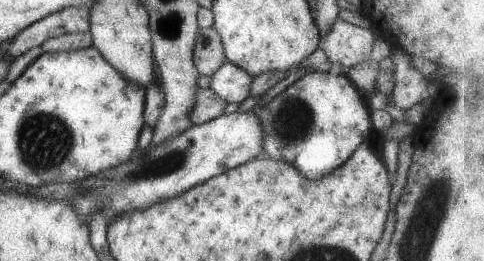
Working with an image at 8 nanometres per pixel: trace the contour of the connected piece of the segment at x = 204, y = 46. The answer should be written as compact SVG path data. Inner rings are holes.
M213 26L199 28L193 58L200 75L211 76L222 67L222 64L226 63L220 34Z

